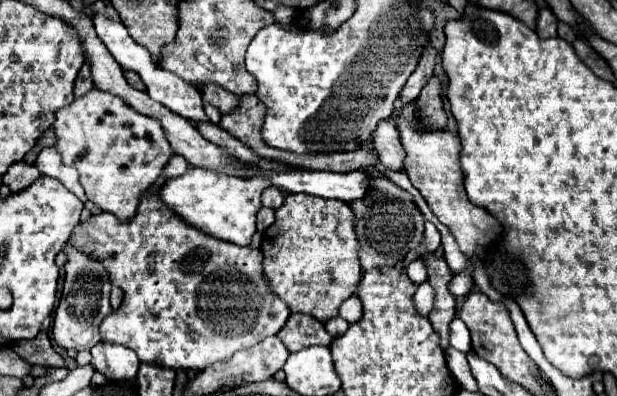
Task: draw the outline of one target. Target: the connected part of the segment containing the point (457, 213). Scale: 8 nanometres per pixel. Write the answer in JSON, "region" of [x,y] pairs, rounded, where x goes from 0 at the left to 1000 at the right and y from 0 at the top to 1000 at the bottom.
{"region":[[[655,268],[648,288],[642,288],[642,323],[648,328],[652,369],[658,374],[658,439],[671,475],[681,480],[687,505],[694,510],[697,530],[710,545],[710,556],[729,581],[729,591],[739,601],[749,641],[759,657],[768,657],[775,646],[775,631],[788,631],[794,616],[801,616],[814,591],[814,566],[797,551],[784,525],[768,520],[755,500],[752,480],[752,439],[746,419],[746,354],[729,338],[726,328],[674,328],[671,323],[671,273]]]}

